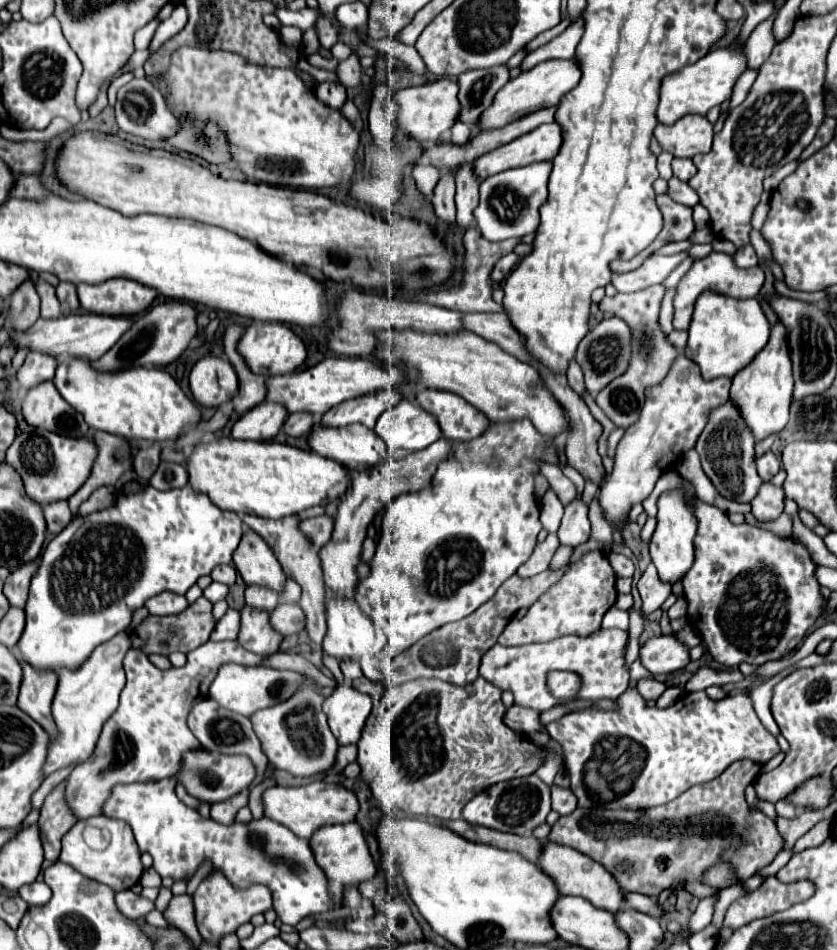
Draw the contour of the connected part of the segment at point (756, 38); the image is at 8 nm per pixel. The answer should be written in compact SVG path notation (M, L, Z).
M774 16L760 22L758 28L754 28L750 38L746 40L746 44L744 44L746 68L758 70L766 62L766 58L770 56L770 52L772 52L772 48L776 44L776 40L772 36L772 22L774 22Z

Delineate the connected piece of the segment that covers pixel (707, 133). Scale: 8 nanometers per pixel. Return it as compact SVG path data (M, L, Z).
M686 114L674 126L658 124L654 130L660 146L678 158L694 158L708 152L712 148L712 134L712 124L700 114Z

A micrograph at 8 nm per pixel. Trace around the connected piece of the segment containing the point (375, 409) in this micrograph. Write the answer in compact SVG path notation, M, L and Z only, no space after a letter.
M382 388L372 394L364 394L362 398L346 400L334 408L330 408L322 416L324 426L348 426L348 424L364 424L366 428L374 428L376 420L384 410L396 406L402 400L402 394L396 388Z

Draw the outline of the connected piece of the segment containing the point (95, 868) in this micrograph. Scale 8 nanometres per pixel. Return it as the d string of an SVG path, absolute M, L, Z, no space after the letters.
M94 816L78 820L62 838L60 860L90 880L102 882L114 890L128 890L140 882L144 866L140 862L140 850L134 842L132 830L126 822L108 816Z

